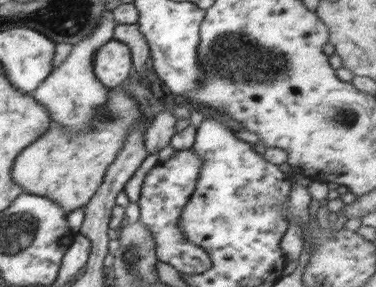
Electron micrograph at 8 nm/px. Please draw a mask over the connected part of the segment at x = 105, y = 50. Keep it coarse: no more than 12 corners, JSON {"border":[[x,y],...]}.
{"border":[[110,40],[94,52],[94,75],[107,87],[132,71],[131,49]]}

